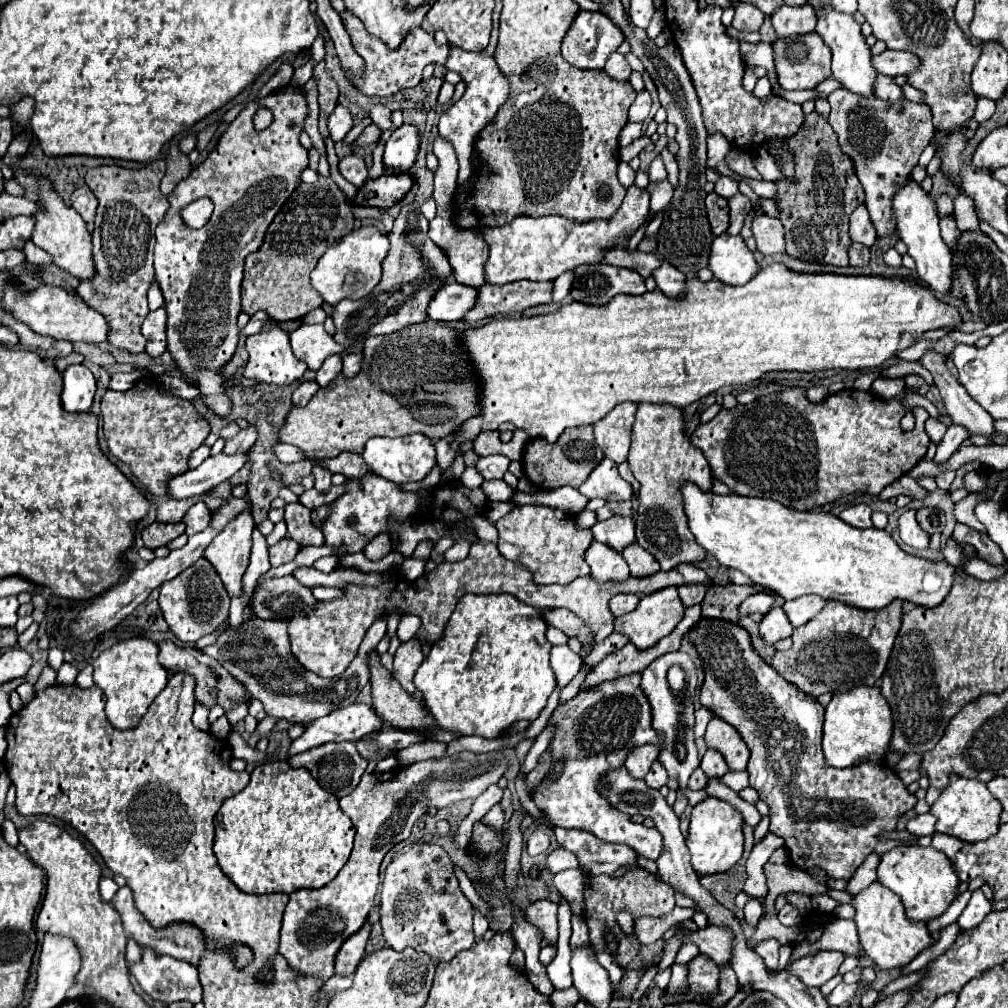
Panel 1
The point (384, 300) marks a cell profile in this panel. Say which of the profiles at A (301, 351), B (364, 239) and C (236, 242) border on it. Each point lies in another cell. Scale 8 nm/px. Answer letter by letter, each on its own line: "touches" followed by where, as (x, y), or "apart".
A: touches (339, 343)
B: touches (377, 282)
C: apart

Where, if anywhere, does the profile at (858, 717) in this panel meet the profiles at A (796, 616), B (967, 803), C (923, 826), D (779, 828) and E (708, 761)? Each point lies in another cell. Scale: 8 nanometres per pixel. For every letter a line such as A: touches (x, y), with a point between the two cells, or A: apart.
A: apart
B: apart
C: apart
D: touches (825, 758)
E: apart

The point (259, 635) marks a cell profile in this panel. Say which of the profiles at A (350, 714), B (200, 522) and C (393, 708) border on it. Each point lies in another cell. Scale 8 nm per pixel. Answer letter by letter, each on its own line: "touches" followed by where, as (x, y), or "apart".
A: touches (330, 711)
B: apart
C: touches (369, 666)

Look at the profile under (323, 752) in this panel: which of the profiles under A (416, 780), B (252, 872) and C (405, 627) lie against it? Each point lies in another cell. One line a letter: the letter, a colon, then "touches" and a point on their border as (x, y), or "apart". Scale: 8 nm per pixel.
A: touches (356, 787)
B: touches (313, 777)
C: apart

